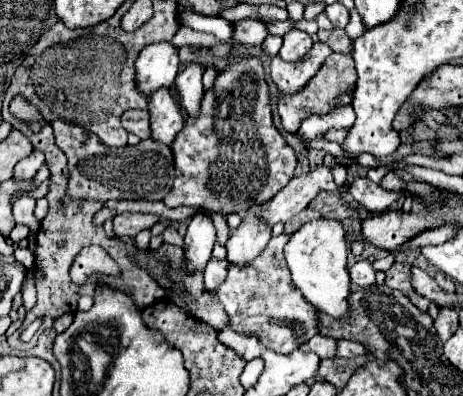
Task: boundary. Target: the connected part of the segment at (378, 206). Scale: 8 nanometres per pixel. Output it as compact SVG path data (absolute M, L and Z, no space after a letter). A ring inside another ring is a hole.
M358 178L352 182L352 186L348 188L348 192L352 194L352 198L366 210L374 212L374 214L380 214L384 212L394 200L398 200L402 193L406 193L406 196L414 198L414 195L408 191L405 192L388 192L384 188L380 188L378 184L370 182L368 178Z

